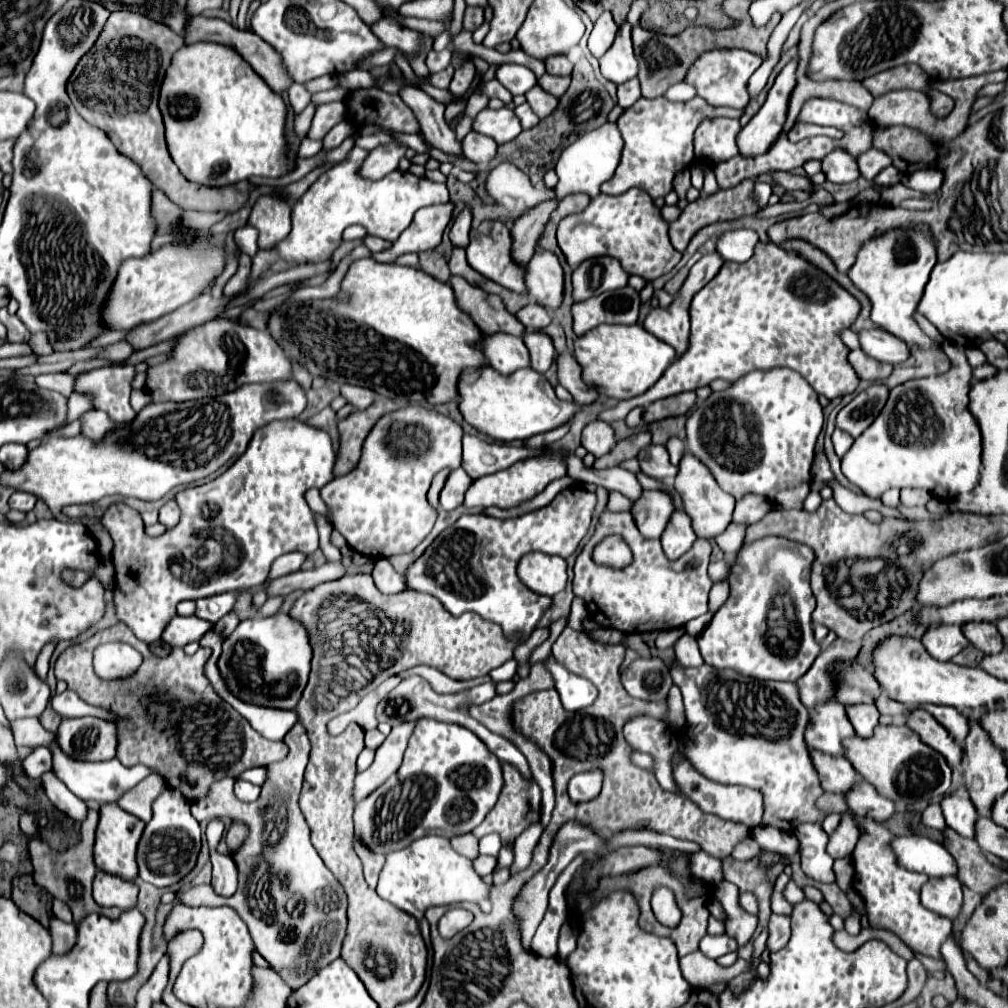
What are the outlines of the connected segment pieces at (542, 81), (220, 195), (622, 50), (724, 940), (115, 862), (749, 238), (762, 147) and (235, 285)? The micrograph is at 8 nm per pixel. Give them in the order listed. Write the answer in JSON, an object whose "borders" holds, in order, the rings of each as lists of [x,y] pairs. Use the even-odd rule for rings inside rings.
{"borders":[[[[543,74],[539,78],[539,86],[553,94],[553,96],[563,96],[563,92],[569,88],[569,82],[571,82],[571,76],[551,76],[551,74]]],[[[111,12],[97,44],[79,60],[75,72],[67,80],[67,94],[75,110],[93,126],[99,126],[115,148],[135,160],[155,188],[167,194],[183,210],[199,212],[237,212],[249,202],[251,182],[243,180],[227,188],[209,188],[187,182],[169,156],[165,142],[165,126],[159,112],[159,90],[175,50],[183,48],[185,40],[165,24],[153,22],[137,12]]],[[[625,22],[619,28],[613,46],[603,58],[599,58],[599,64],[601,64],[601,74],[617,86],[639,74],[639,60],[635,58],[635,52],[633,52],[629,22]]],[[[707,934],[707,936],[701,940],[699,950],[703,950],[705,956],[709,956],[709,958],[715,960],[715,958],[727,954],[727,952],[735,952],[735,950],[737,950],[737,944],[735,944],[735,940],[731,940],[731,936],[727,936],[727,934],[723,934],[723,936],[709,936],[709,934]]],[[[103,804],[99,812],[99,826],[97,826],[97,838],[95,838],[95,864],[99,870],[115,874],[123,880],[135,882],[139,876],[139,868],[135,864],[139,836],[143,836],[145,822],[131,816],[129,812],[123,812],[117,804]]],[[[729,230],[717,240],[717,252],[725,262],[747,262],[758,242],[759,236],[753,230]]],[[[795,56],[779,72],[775,84],[767,94],[765,104],[739,132],[737,146],[741,156],[757,156],[765,152],[783,130],[783,120],[787,120],[787,100],[791,100],[791,92],[797,84],[797,76],[795,76],[797,66],[799,66],[799,56]]],[[[241,254],[239,256],[239,268],[235,272],[235,276],[227,282],[225,286],[225,296],[233,296],[233,294],[239,294],[243,290],[247,290],[251,282],[251,258],[247,254]]]]}

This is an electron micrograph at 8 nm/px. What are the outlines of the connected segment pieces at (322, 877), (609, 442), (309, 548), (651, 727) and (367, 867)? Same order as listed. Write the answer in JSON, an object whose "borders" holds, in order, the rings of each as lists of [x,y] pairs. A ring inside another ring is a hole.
{"borders":[[[[291,728],[283,742],[289,746],[289,756],[287,760],[275,762],[271,766],[267,766],[269,770],[269,780],[263,784],[263,794],[259,800],[255,802],[241,802],[233,791],[234,780],[225,778],[219,780],[211,786],[211,796],[205,800],[198,800],[191,804],[191,814],[198,821],[212,820],[212,810],[218,812],[220,816],[227,818],[235,818],[241,820],[249,826],[249,838],[247,842],[239,848],[237,854],[233,854],[233,860],[239,868],[239,890],[237,894],[231,898],[231,906],[239,912],[239,916],[243,918],[243,922],[249,926],[249,932],[253,936],[255,948],[257,952],[271,964],[271,968],[275,972],[279,972],[283,976],[283,980],[291,986],[291,988],[299,988],[303,986],[317,970],[321,970],[323,966],[327,966],[329,962],[333,962],[335,958],[339,958],[341,954],[341,946],[345,940],[345,932],[347,932],[347,896],[343,892],[343,886],[335,880],[335,876],[329,872],[329,868],[323,864],[323,860],[319,858],[319,854],[315,852],[311,840],[309,840],[309,826],[297,806],[297,798],[299,798],[299,790],[301,790],[301,782],[303,782],[303,772],[309,760],[309,750],[311,750],[311,742],[309,736],[301,730],[301,728]],[[261,862],[267,862],[271,868],[271,876],[275,876],[275,880],[271,880],[271,898],[275,902],[275,910],[271,916],[253,916],[249,902],[247,902],[247,884],[253,876],[253,872],[257,870],[257,866]]],[[[591,422],[585,426],[583,436],[581,436],[581,446],[591,452],[595,458],[601,458],[611,452],[611,448],[617,444],[615,432],[611,424],[607,422]]],[[[275,420],[263,428],[259,428],[255,432],[255,436],[251,438],[251,444],[247,446],[247,452],[243,456],[239,456],[235,460],[235,464],[225,470],[221,476],[217,476],[215,480],[203,484],[203,486],[195,486],[195,488],[187,488],[183,492],[177,494],[177,504],[181,508],[181,522],[167,530],[167,534],[161,534],[157,538],[149,538],[145,532],[143,532],[143,520],[139,516],[139,512],[131,510],[129,506],[125,504],[113,504],[105,516],[103,516],[103,526],[107,528],[107,532],[111,534],[113,538],[113,564],[115,564],[115,604],[117,604],[117,618],[121,622],[125,622],[133,634],[139,638],[139,640],[145,640],[145,642],[157,642],[161,640],[161,635],[165,624],[173,618],[175,614],[175,606],[181,602],[181,600],[197,600],[197,598],[207,598],[207,596],[215,596],[215,594],[223,594],[223,592],[233,592],[233,590],[245,590],[245,588],[255,588],[259,584],[263,584],[269,576],[269,570],[271,570],[271,564],[281,556],[281,554],[287,554],[287,552],[303,552],[303,554],[313,554],[317,548],[319,548],[319,534],[317,534],[317,524],[315,524],[315,516],[311,512],[311,508],[307,506],[307,500],[305,500],[305,492],[313,486],[317,488],[323,488],[327,482],[331,482],[335,476],[333,476],[333,466],[335,466],[335,450],[333,450],[333,442],[331,442],[331,436],[325,432],[325,430],[317,430],[301,420]]],[[[637,716],[635,720],[629,720],[623,728],[623,734],[635,750],[649,752],[655,756],[655,776],[659,784],[669,792],[681,794],[679,786],[675,784],[671,766],[669,766],[671,754],[679,746],[677,736],[669,732],[669,728],[663,722],[651,716]]],[[[353,836],[353,846],[355,846],[355,852],[362,860],[364,877],[370,887],[376,888],[379,874],[383,868],[385,862],[385,856],[379,856],[375,852],[371,852],[367,848],[367,844],[363,844],[359,840],[359,836]]]]}

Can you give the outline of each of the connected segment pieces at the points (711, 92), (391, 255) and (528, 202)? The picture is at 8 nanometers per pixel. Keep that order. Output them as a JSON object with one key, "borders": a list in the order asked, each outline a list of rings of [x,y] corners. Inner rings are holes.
{"borders":[[[[711,50],[701,54],[689,68],[685,82],[697,88],[697,94],[705,98],[711,106],[729,106],[743,110],[749,104],[747,82],[751,74],[761,66],[761,58],[747,50]]],[[[451,204],[443,206],[427,206],[415,212],[415,220],[407,230],[403,230],[403,236],[391,244],[391,248],[383,252],[373,252],[371,258],[377,262],[395,262],[399,256],[407,252],[425,252],[439,246],[441,236],[451,220]]],[[[501,162],[495,170],[491,170],[487,178],[487,192],[501,202],[503,196],[513,196],[513,198],[523,198],[525,206],[531,208],[541,200],[547,200],[551,194],[549,188],[545,190],[535,190],[527,178],[517,166],[511,162]]]]}

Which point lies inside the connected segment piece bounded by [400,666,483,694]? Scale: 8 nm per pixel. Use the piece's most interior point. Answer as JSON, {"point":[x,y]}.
{"point":[439,682]}

